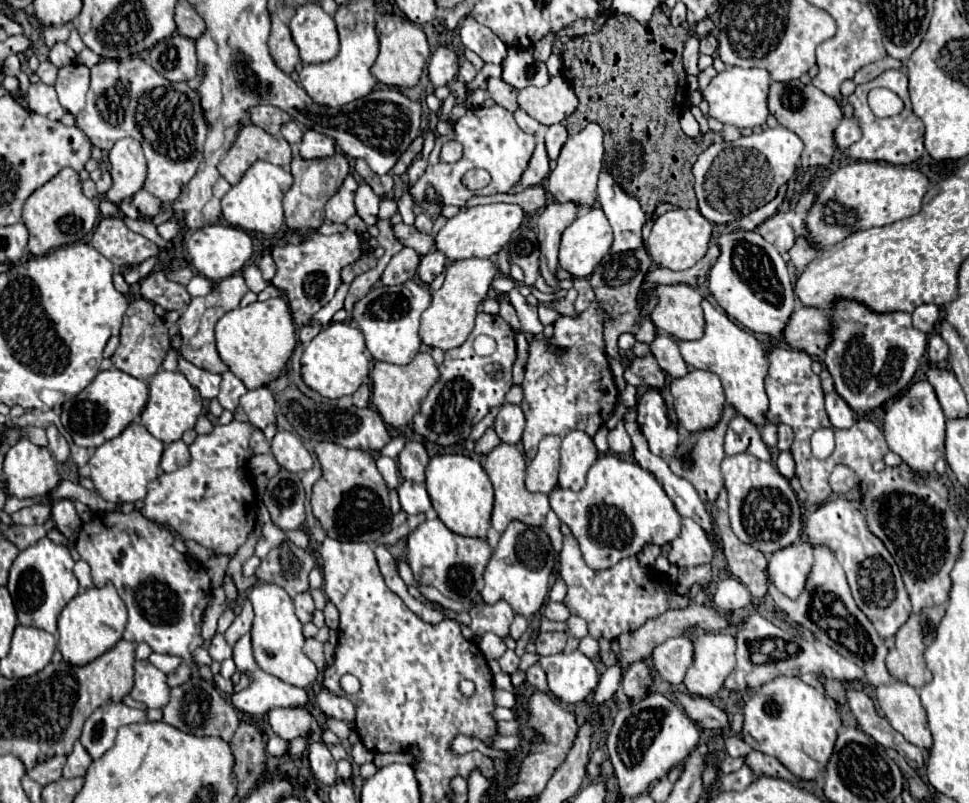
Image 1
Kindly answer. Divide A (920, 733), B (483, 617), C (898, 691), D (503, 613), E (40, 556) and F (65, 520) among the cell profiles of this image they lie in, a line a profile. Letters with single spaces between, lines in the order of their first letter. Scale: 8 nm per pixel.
A C
B D
E
F

